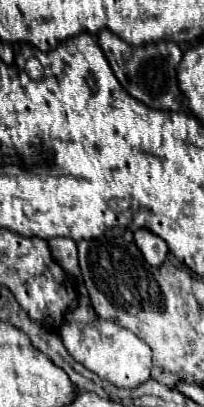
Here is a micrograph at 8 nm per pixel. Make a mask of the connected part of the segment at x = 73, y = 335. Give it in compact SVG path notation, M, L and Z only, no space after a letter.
M83 284L77 288L77 306L73 312L69 312L65 316L63 326L59 328L59 336L63 338L65 348L69 350L69 354L81 362L87 370L95 372L99 378L119 386L119 388L137 388L139 384L147 382L151 378L151 348L141 342L141 338L137 338L133 332L125 330L123 326L111 322L111 320L101 320L99 316L95 316L95 310L89 302L87 290Z

